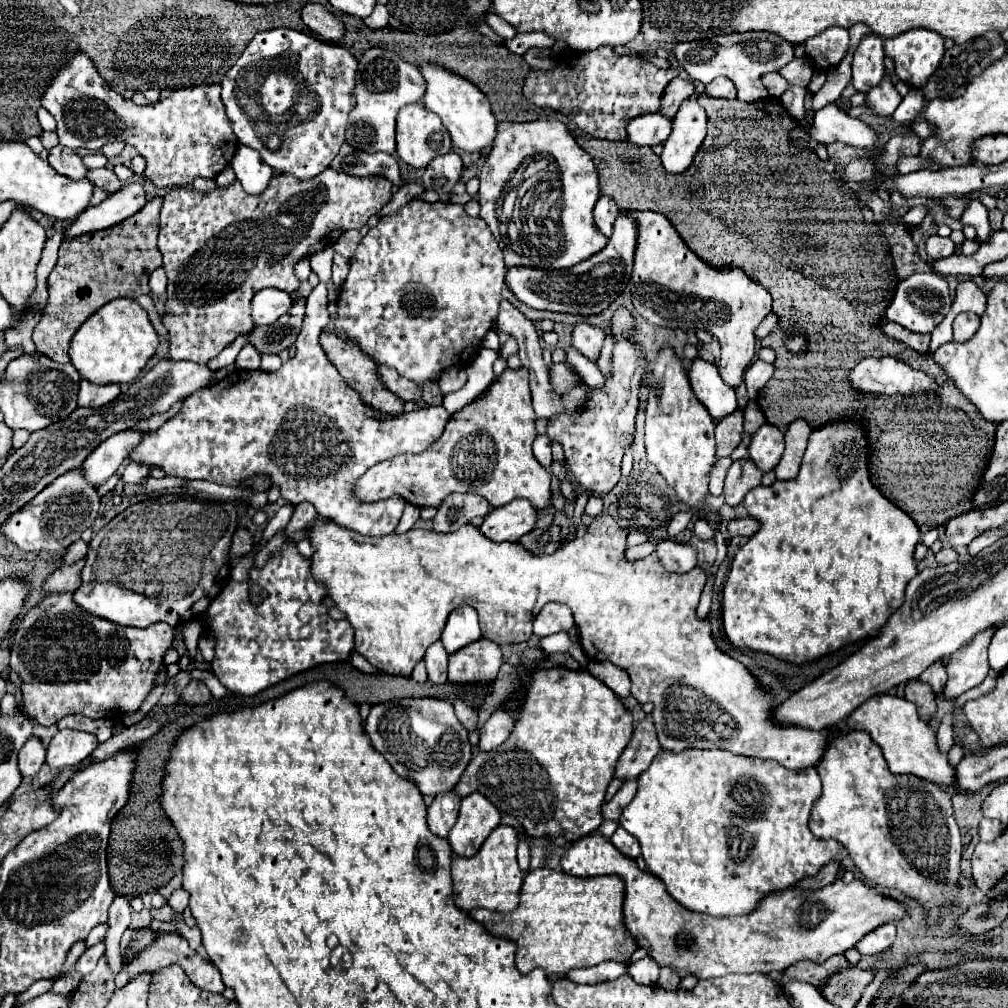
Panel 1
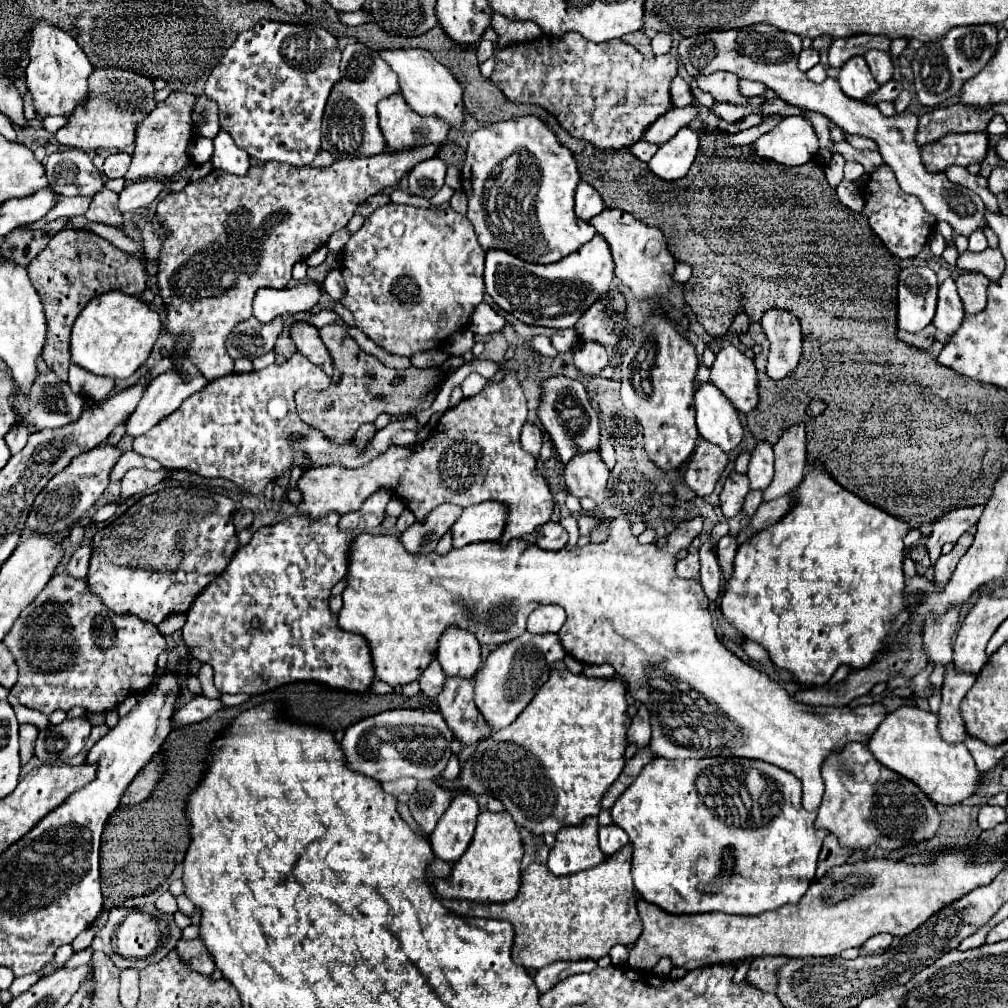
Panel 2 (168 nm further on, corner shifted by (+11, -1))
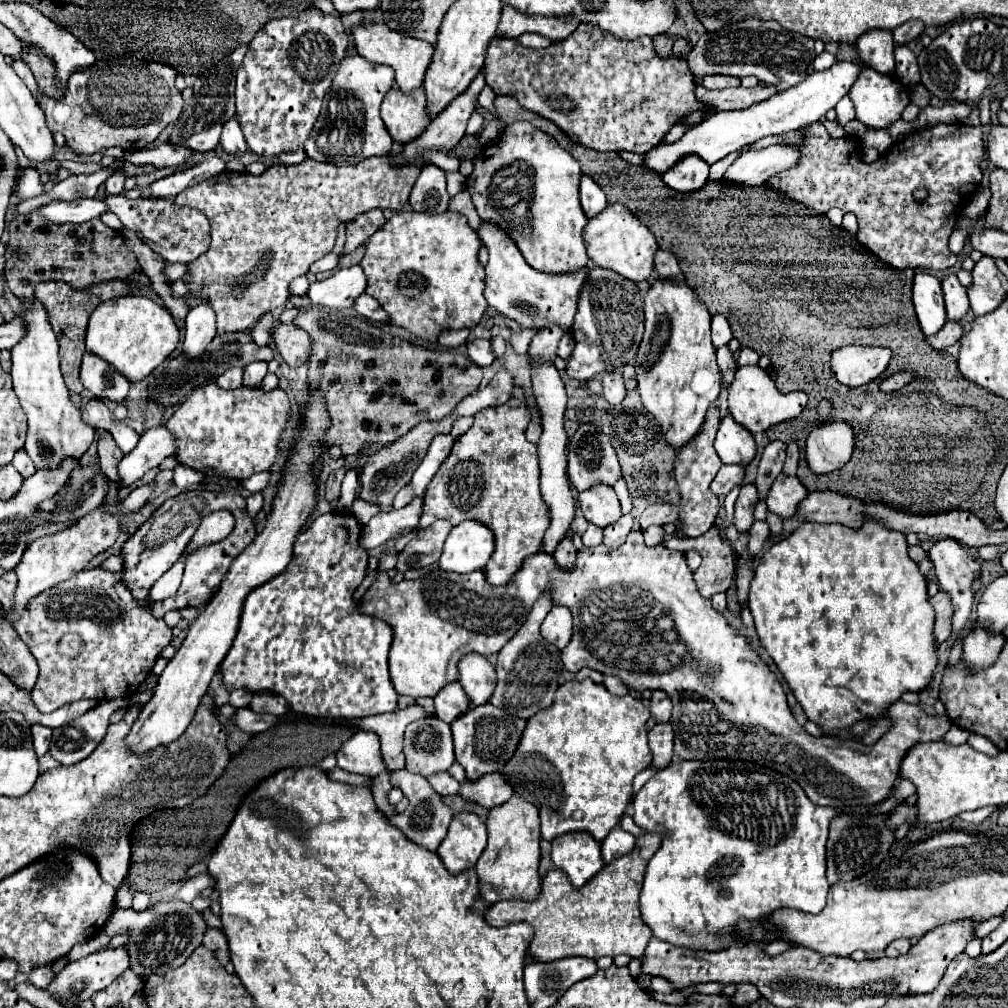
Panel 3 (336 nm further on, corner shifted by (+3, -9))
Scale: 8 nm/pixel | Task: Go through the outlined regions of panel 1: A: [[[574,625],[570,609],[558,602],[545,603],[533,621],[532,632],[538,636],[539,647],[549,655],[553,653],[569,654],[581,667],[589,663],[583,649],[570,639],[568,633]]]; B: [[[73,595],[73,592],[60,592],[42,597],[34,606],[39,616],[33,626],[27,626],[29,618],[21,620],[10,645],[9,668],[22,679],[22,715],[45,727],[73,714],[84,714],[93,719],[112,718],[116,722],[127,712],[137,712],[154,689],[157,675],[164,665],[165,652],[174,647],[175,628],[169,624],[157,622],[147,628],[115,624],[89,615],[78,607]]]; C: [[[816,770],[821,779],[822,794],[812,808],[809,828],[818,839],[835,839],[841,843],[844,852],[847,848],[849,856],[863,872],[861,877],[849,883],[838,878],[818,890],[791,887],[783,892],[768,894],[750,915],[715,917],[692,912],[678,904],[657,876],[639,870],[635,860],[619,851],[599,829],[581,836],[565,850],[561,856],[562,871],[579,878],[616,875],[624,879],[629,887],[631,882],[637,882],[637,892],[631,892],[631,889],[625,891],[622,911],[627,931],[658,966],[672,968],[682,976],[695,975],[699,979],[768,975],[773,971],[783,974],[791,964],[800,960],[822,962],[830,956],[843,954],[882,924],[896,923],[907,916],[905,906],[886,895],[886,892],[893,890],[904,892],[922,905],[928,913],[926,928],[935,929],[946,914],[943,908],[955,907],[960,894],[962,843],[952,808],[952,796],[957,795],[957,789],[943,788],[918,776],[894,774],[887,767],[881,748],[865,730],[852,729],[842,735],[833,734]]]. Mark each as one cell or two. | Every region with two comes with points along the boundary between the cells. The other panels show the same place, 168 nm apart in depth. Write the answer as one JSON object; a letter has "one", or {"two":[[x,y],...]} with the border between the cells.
{"A":{"two":[[567,631],[560,631],[539,638]]},"B":"one","C":{"two":[[860,877],[871,886],[885,893]]}}

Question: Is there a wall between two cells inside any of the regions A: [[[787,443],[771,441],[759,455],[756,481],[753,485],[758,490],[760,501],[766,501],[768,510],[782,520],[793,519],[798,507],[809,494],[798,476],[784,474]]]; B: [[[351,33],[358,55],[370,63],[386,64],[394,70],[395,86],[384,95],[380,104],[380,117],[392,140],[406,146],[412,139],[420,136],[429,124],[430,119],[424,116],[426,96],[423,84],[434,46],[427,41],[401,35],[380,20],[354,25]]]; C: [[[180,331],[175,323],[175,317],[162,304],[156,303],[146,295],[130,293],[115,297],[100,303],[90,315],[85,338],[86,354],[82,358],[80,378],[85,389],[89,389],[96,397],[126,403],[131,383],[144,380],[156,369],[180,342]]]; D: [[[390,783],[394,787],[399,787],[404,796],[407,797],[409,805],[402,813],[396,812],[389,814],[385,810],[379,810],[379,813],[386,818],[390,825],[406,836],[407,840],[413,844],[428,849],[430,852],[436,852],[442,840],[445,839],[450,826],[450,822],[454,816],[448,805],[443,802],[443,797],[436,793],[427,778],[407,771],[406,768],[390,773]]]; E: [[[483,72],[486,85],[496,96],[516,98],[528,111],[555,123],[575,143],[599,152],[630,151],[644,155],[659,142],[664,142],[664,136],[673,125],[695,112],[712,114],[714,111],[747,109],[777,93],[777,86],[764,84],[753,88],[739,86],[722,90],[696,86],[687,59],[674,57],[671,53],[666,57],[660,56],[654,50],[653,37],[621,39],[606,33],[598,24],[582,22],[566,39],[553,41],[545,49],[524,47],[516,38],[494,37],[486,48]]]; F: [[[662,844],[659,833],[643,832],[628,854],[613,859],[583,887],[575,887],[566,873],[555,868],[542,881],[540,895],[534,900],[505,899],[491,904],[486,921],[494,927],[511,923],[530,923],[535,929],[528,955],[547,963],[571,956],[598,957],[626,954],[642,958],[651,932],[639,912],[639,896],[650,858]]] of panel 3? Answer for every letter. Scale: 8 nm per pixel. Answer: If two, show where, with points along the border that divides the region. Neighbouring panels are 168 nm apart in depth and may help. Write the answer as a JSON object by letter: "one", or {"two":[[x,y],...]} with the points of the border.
{"A":{"two":[[782,471],[773,480],[766,500]]},"B":{"two":[[395,86],[397,85],[404,92],[410,92],[414,88],[422,86]]},"C":{"two":[[87,352],[94,352],[108,361],[130,383]]},"D":"one","E":{"two":[[696,86],[694,94],[714,110]]},"F":"one"}

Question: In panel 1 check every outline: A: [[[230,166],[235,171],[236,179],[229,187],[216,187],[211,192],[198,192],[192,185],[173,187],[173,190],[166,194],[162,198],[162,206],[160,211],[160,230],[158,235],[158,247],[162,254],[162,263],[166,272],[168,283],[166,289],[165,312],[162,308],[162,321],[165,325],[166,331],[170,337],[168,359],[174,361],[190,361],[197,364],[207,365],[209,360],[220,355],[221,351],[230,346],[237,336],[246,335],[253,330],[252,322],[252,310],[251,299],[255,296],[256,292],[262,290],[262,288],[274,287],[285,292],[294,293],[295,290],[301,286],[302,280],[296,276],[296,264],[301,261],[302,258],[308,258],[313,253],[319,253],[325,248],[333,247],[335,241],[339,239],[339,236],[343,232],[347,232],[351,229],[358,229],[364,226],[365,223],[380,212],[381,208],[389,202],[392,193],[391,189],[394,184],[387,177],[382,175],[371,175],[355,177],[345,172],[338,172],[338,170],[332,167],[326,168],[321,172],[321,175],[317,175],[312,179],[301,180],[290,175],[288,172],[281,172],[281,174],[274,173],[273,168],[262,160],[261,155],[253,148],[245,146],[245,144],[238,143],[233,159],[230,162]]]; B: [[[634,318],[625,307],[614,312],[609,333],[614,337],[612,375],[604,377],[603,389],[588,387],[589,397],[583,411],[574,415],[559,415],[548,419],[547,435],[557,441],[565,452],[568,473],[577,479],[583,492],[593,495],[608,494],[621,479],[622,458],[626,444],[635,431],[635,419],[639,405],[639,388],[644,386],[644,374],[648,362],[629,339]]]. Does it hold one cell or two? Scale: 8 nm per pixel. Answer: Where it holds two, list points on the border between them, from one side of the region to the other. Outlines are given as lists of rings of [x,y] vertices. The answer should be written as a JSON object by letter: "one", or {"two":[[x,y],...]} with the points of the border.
{"A":{"two":[[274,173],[267,187],[259,194],[250,194],[235,179]]},"B":"one"}

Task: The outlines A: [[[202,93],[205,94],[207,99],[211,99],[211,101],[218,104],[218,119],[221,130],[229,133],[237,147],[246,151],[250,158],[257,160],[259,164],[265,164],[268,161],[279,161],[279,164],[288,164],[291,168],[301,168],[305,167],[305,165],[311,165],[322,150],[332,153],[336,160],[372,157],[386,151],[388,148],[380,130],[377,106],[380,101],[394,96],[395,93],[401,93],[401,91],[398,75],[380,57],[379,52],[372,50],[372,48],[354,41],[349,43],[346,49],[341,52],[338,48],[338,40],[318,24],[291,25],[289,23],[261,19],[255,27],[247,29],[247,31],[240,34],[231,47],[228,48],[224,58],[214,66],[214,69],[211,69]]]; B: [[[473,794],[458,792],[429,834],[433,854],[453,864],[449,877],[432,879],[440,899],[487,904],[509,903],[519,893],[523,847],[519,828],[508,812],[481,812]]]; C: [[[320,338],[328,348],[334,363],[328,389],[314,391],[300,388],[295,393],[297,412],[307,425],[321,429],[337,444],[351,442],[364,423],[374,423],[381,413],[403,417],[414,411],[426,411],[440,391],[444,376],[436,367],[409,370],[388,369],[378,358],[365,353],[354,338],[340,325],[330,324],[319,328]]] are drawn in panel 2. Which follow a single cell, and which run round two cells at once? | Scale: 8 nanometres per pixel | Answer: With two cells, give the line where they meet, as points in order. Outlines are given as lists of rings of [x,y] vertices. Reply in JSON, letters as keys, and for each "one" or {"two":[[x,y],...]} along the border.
{"A":{"two":[[341,52],[340,79],[329,93],[321,123],[320,146],[323,149]]},"B":{"two":[[480,811],[468,846],[453,864]]},"C":"one"}

